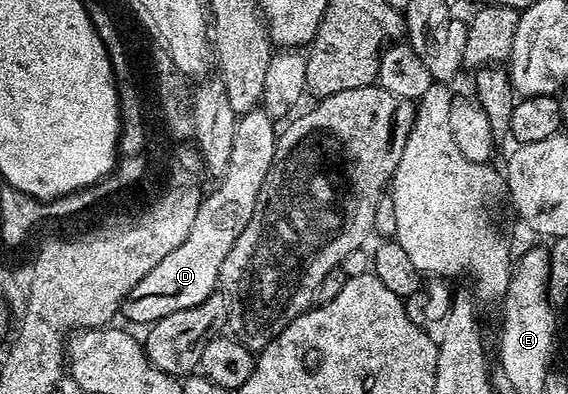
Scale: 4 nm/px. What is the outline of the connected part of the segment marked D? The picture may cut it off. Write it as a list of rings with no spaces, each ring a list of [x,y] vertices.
[[[255,108],[237,119],[231,160],[226,174],[217,183],[218,190],[199,201],[198,215],[192,224],[192,232],[188,232],[188,240],[184,240],[176,252],[168,252],[168,256],[164,256],[164,260],[160,260],[136,288],[132,288],[121,308],[128,321],[153,324],[164,316],[172,316],[172,312],[196,308],[196,304],[208,300],[208,296],[219,289],[218,273],[224,264],[224,256],[232,252],[236,240],[244,228],[248,228],[248,220],[252,220],[264,176],[268,176],[272,164],[275,141],[276,122],[265,110]]]

